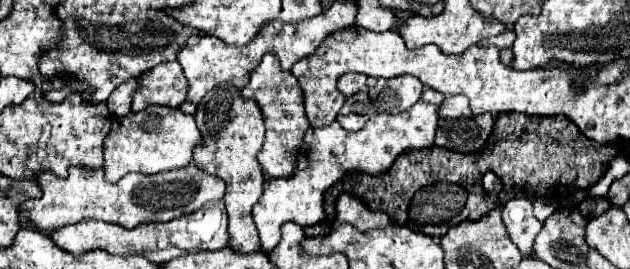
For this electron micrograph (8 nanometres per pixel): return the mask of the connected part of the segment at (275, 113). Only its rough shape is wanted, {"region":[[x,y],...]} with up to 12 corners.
{"region":[[273,54],[241,90],[267,134],[263,174],[291,176],[309,128],[303,88]]}

